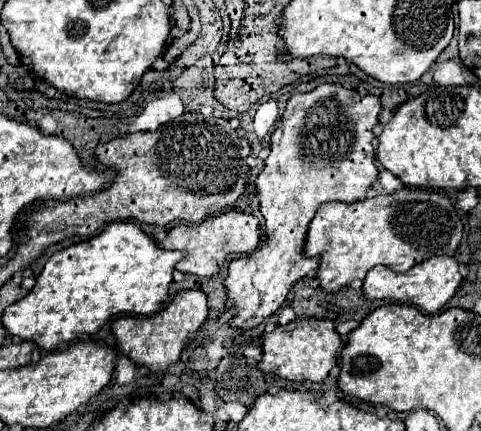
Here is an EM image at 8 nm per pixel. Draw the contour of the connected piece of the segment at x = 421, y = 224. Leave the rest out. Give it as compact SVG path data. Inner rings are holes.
M404 187L390 195L376 195L372 199L356 201L356 203L324 203L318 207L316 217L310 223L308 237L306 237L306 255L322 255L320 267L318 267L318 279L322 289L336 291L340 287L346 287L354 279L364 279L366 273L376 265L388 265L398 273L408 271L410 267L422 263L424 259L432 255L454 255L462 239L462 221L458 215L458 209L450 197L444 197L436 191L428 189L410 189Z

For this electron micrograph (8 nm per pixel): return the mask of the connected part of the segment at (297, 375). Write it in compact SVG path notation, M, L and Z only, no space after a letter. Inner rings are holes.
M296 319L288 325L278 325L272 333L262 337L262 361L258 363L260 371L274 373L290 381L314 381L320 383L328 377L330 369L336 365L344 341L334 329L334 321L320 319L320 325L314 325L310 319Z

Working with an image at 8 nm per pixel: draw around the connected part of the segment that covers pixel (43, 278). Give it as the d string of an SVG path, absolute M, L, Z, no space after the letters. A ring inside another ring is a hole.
M116 221L110 223L104 231L94 235L92 239L74 243L56 251L48 263L44 265L42 273L36 279L34 289L20 299L18 303L10 305L4 315L4 327L20 337L22 341L34 341L46 351L56 349L62 341L74 341L80 335L94 335L102 329L102 325L120 313L134 313L134 315L154 315L168 305L168 287L172 283L174 267L180 259L186 257L186 251L166 251L158 247L158 243L142 231L140 225L130 221Z

